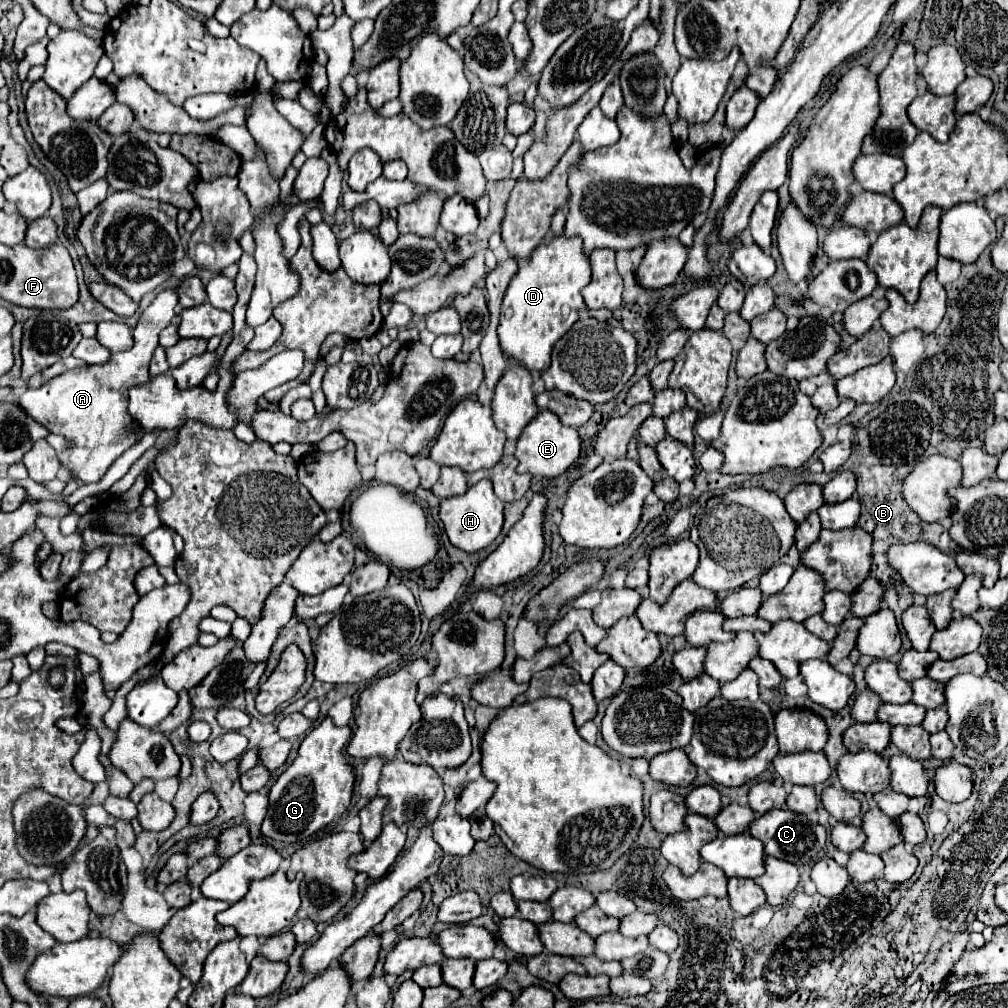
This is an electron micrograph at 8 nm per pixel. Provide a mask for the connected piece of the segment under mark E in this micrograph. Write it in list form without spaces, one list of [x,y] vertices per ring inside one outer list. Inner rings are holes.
[[[539,411],[535,419],[523,429],[523,437],[517,439],[515,457],[519,459],[519,473],[541,475],[541,477],[557,477],[567,471],[567,467],[579,457],[581,439],[577,429],[563,425],[557,415],[551,411]]]

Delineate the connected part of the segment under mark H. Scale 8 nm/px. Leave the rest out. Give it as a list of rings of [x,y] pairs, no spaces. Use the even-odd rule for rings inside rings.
[[[485,479],[485,481],[479,481],[477,485],[469,487],[465,495],[443,499],[439,503],[439,517],[443,521],[443,527],[445,527],[445,533],[451,541],[451,545],[455,545],[467,553],[473,553],[473,551],[479,551],[479,549],[491,545],[495,541],[495,537],[501,533],[503,503],[495,497],[491,479]]]

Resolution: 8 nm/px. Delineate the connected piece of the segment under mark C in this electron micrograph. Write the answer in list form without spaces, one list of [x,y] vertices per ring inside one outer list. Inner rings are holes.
[[[789,809],[767,811],[767,815],[761,815],[749,823],[749,833],[755,839],[763,841],[767,855],[773,855],[777,859],[783,859],[783,861],[789,861],[795,865],[811,863],[817,857],[817,853],[825,847],[825,841],[827,841],[827,833],[817,821],[813,821],[807,815],[793,813]]]

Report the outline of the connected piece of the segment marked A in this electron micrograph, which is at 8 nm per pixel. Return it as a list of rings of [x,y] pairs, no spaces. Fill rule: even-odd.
[[[177,289],[161,291],[137,321],[133,329],[135,345],[131,349],[113,353],[103,365],[83,365],[65,371],[41,387],[27,389],[21,395],[19,405],[27,415],[41,425],[47,425],[51,433],[59,433],[69,441],[70,445],[64,452],[64,464],[79,483],[87,485],[99,481],[109,465],[139,439],[139,435],[129,433],[131,417],[127,415],[127,391],[149,381],[149,361],[159,345],[159,333],[171,323],[177,303]]]

